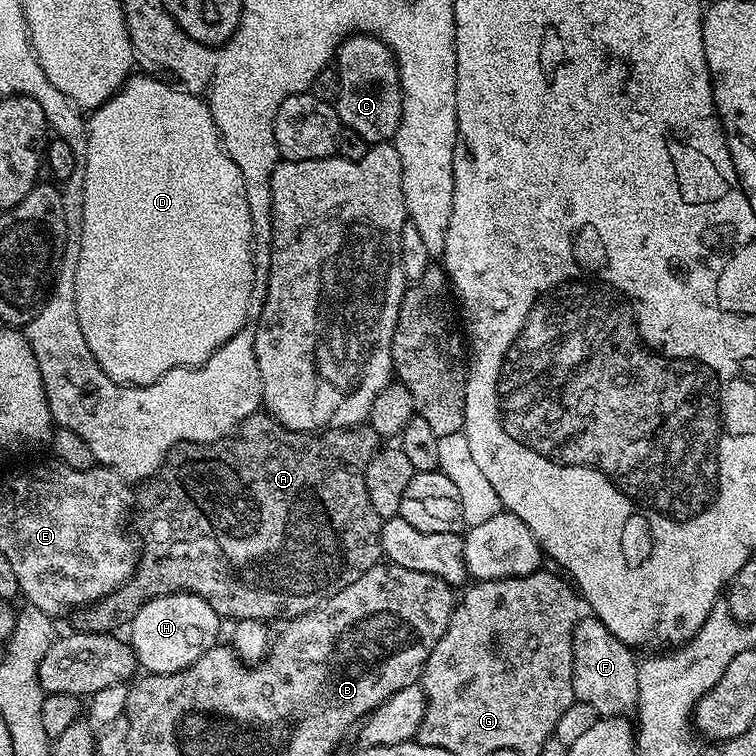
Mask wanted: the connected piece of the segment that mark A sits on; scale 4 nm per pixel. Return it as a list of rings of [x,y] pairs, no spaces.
[[[257,410],[253,416],[248,416],[233,430],[229,436],[224,436],[220,440],[215,440],[209,444],[199,444],[198,442],[190,442],[189,440],[183,441],[179,444],[175,444],[171,450],[168,452],[167,458],[164,459],[164,464],[161,466],[157,472],[151,476],[146,481],[143,481],[139,485],[138,491],[134,496],[134,508],[135,516],[134,520],[140,523],[140,536],[138,535],[138,563],[136,565],[136,571],[133,572],[132,577],[123,584],[118,590],[114,590],[109,596],[104,596],[102,599],[96,601],[95,604],[87,605],[79,610],[73,611],[71,613],[70,619],[72,619],[71,627],[78,632],[107,632],[109,634],[115,633],[116,628],[131,625],[134,614],[138,614],[138,610],[142,610],[142,606],[146,606],[146,602],[150,602],[154,598],[159,596],[165,596],[170,594],[170,590],[175,590],[175,592],[193,592],[193,590],[198,590],[198,596],[201,596],[206,602],[210,602],[210,606],[220,615],[222,618],[230,618],[229,621],[235,622],[238,620],[262,620],[265,622],[273,622],[279,616],[284,616],[283,618],[291,618],[294,616],[301,616],[306,614],[310,610],[314,610],[319,606],[319,604],[324,603],[324,601],[330,599],[338,590],[342,590],[346,586],[350,586],[350,582],[354,582],[361,574],[365,572],[367,568],[372,568],[374,565],[381,563],[382,553],[380,551],[380,526],[382,523],[382,518],[378,514],[378,510],[374,510],[374,506],[370,506],[370,498],[366,494],[366,466],[370,462],[370,458],[378,449],[381,447],[382,439],[375,430],[369,426],[357,426],[354,428],[329,428],[323,434],[317,434],[315,432],[291,432],[286,426],[282,426],[278,421],[275,420],[273,416],[268,415],[267,411]]]

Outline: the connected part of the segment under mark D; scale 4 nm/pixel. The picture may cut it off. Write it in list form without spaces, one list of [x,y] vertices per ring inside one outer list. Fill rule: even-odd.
[[[133,75],[125,80],[119,91],[113,93],[86,120],[88,149],[86,150],[86,178],[84,179],[84,205],[82,206],[82,234],[76,256],[76,273],[74,274],[74,302],[78,314],[78,326],[82,330],[82,338],[86,338],[86,346],[90,346],[90,354],[94,354],[98,366],[102,366],[105,370],[113,370],[112,368],[156,368],[155,375],[162,377],[175,368],[194,368],[205,364],[225,342],[234,338],[234,334],[238,334],[249,323],[248,311],[252,308],[252,287],[257,287],[258,281],[256,279],[256,263],[252,261],[252,219],[250,218],[250,202],[246,202],[246,182],[242,178],[242,170],[238,170],[238,166],[234,166],[230,154],[225,150],[224,142],[220,138],[220,132],[216,129],[216,123],[207,104],[193,92],[180,86],[175,87],[171,88],[170,85],[163,84],[162,81],[155,80],[152,76]]]

